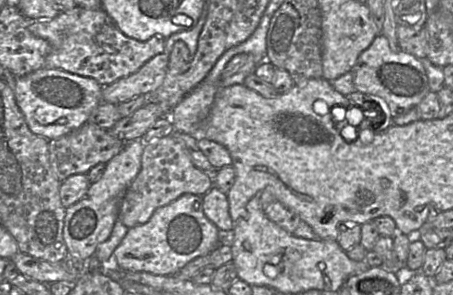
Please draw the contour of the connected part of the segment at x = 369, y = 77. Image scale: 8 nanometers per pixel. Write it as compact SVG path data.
M382 32L357 59L353 68L354 86L363 94L380 97L388 106L393 118L404 115L430 91L422 60L403 50L393 51Z

